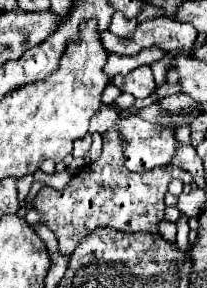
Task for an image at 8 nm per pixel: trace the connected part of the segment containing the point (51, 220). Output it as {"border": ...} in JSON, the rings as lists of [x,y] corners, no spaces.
{"border":[[[115,128],[103,138],[103,152],[97,162],[83,168],[83,174],[71,178],[63,190],[41,188],[35,196],[33,208],[41,214],[41,224],[45,224],[59,242],[59,252],[69,256],[77,244],[89,236],[95,228],[115,228],[121,232],[149,232],[159,234],[159,224],[165,220],[165,194],[173,178],[189,184],[191,174],[175,168],[161,166],[145,172],[129,172],[123,166],[123,150]]]}

